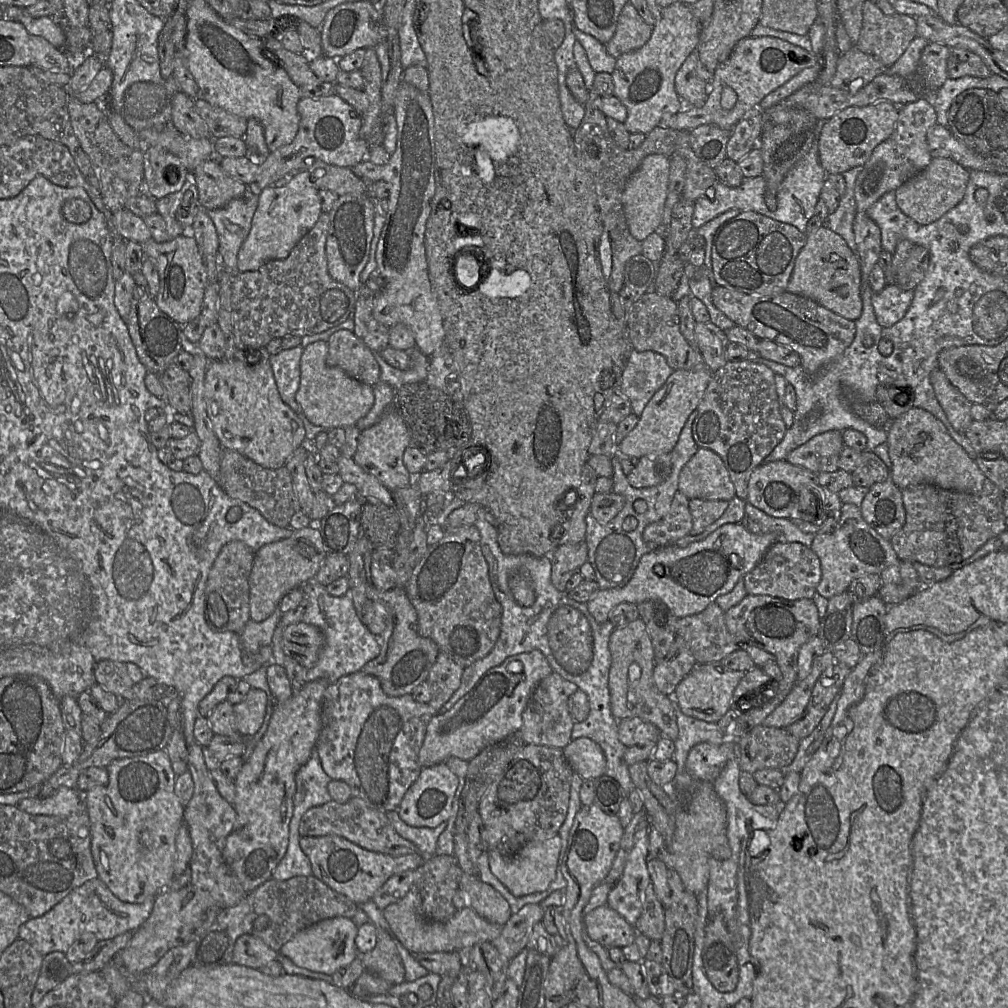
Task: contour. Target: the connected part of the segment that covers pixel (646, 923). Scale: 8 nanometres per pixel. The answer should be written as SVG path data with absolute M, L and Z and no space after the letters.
M650 883L644 892L642 913L635 929L651 941L661 941L665 930L664 906L658 900L653 885Z

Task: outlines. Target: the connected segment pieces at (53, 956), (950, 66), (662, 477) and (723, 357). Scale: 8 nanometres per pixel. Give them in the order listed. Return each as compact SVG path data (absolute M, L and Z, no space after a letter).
M51 952L43 957L40 973L31 995L33 1007L51 990L59 986L70 974L70 963L62 952Z
M949 48L950 54L947 61L948 78L957 79L964 76L986 78L992 74L989 67L978 55L963 48Z
M671 453L659 456L643 456L627 475L629 484L635 488L646 488L663 483L672 472Z
M711 321L695 324L695 336L704 363L714 373L728 363L725 332Z

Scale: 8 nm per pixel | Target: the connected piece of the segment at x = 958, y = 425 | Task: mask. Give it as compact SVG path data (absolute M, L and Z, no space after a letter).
M940 367L930 373L930 382L950 424L956 431L965 433L973 421L973 403L952 385Z

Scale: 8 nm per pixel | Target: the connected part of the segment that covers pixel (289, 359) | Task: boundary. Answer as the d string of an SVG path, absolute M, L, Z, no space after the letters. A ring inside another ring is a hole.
M302 346L282 350L276 355L270 355L268 361L282 400L293 408L300 419L304 418L310 422L295 399L300 384L300 360L303 350Z

